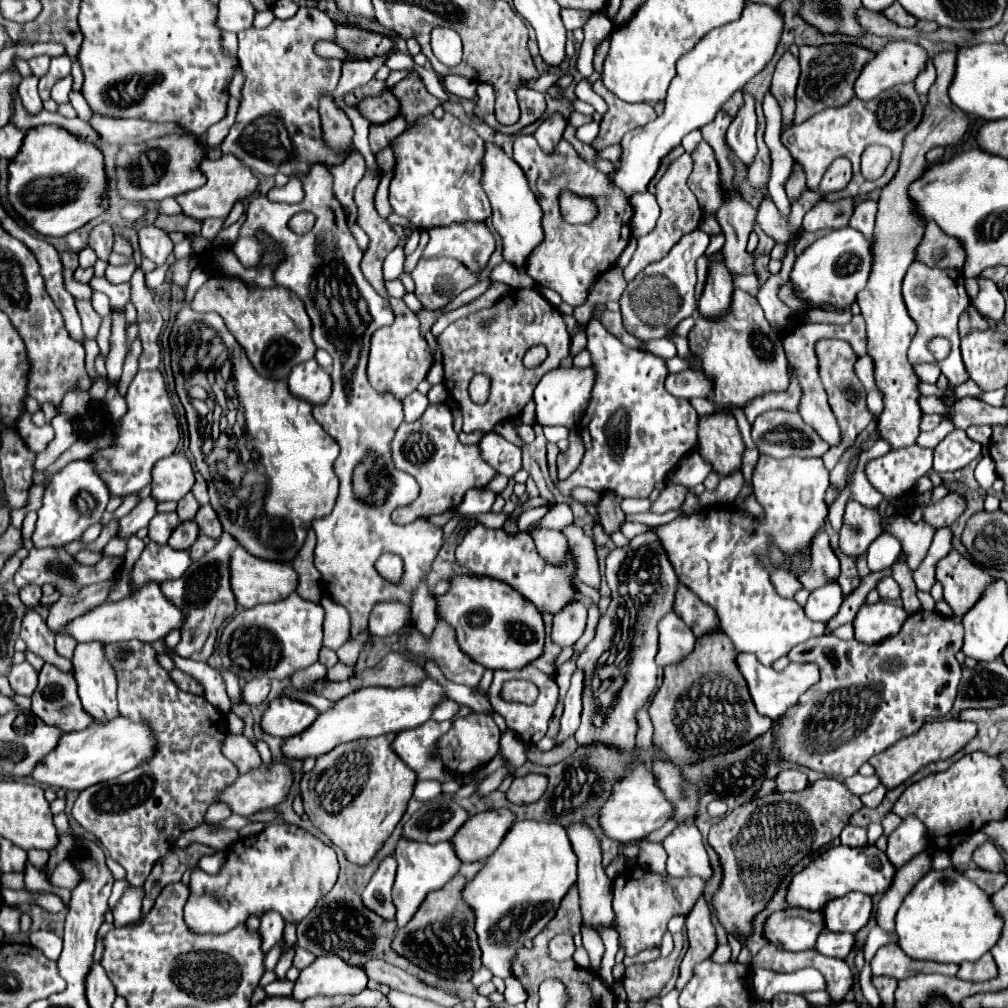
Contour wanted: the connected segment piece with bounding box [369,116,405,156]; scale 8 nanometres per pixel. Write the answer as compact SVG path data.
M397 116L393 122L383 124L383 126L371 126L369 128L369 144L373 154L377 156L383 148L389 146L389 142L393 140L393 136L399 136L405 130L405 120L401 116Z

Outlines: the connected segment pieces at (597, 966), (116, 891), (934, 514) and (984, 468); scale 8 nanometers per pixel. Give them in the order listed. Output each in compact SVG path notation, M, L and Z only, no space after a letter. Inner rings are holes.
M581 928L581 936L583 936L583 946L585 950L589 952L589 958L591 958L591 968L595 972L601 970L601 958L603 958L603 952L605 952L605 946L603 946L603 940L591 932L591 928Z
M127 879L117 880L114 882L111 890L111 895L108 900L108 905L110 908L113 908L118 903L123 895L125 888L130 885L131 884L127 881Z
M947 494L937 504L925 508L923 520L935 528L943 528L943 526L955 522L963 510L965 510L965 500L959 494Z
M983 456L979 460L975 470L974 476L978 484L985 490L990 489L993 485L993 482L997 480L997 474L995 474L995 464L989 456ZM983 460L983 462L981 462Z

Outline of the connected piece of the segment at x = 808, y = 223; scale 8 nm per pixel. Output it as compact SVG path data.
M843 198L837 202L819 202L803 218L803 230L815 232L821 228L845 228L853 214L853 198Z

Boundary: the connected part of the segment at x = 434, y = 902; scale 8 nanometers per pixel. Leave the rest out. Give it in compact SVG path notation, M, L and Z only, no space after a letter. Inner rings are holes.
M457 874L441 890L429 892L411 922L397 930L391 948L411 960L413 964L429 970L441 978L455 978L467 982L475 970L481 968L481 948L475 936L475 914L469 904L463 904L463 888L467 880Z

